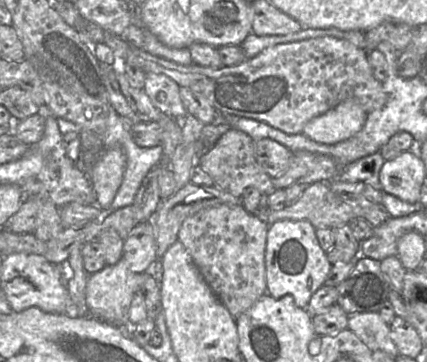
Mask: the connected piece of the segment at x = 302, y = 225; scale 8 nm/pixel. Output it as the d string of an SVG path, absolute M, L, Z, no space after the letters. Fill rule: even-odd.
M279 220L269 225L265 251L267 293L275 299L292 295L297 307L306 309L312 295L326 281L332 268L320 247L315 228L307 220Z

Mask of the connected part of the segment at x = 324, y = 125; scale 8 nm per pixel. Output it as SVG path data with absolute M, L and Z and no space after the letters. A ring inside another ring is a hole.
M347 100L308 121L302 134L316 143L333 145L358 133L366 116L366 112L356 101Z

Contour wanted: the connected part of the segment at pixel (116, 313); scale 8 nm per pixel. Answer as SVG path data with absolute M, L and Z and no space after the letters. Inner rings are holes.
M123 257L114 265L105 266L101 271L89 274L86 284L86 303L89 313L98 320L105 321L127 338L135 340L131 330L127 328L127 319L133 296L137 293L145 280L147 272L131 272Z

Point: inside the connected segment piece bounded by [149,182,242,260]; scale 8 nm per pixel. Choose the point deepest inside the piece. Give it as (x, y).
(171, 213)

